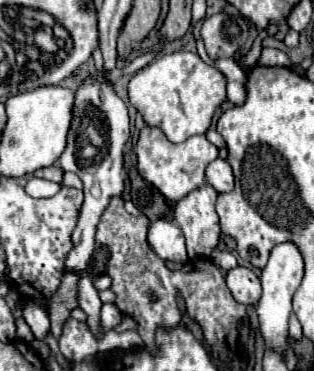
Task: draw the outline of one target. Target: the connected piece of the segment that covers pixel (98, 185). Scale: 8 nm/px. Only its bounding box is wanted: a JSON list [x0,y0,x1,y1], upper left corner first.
[59,74,129,340]

